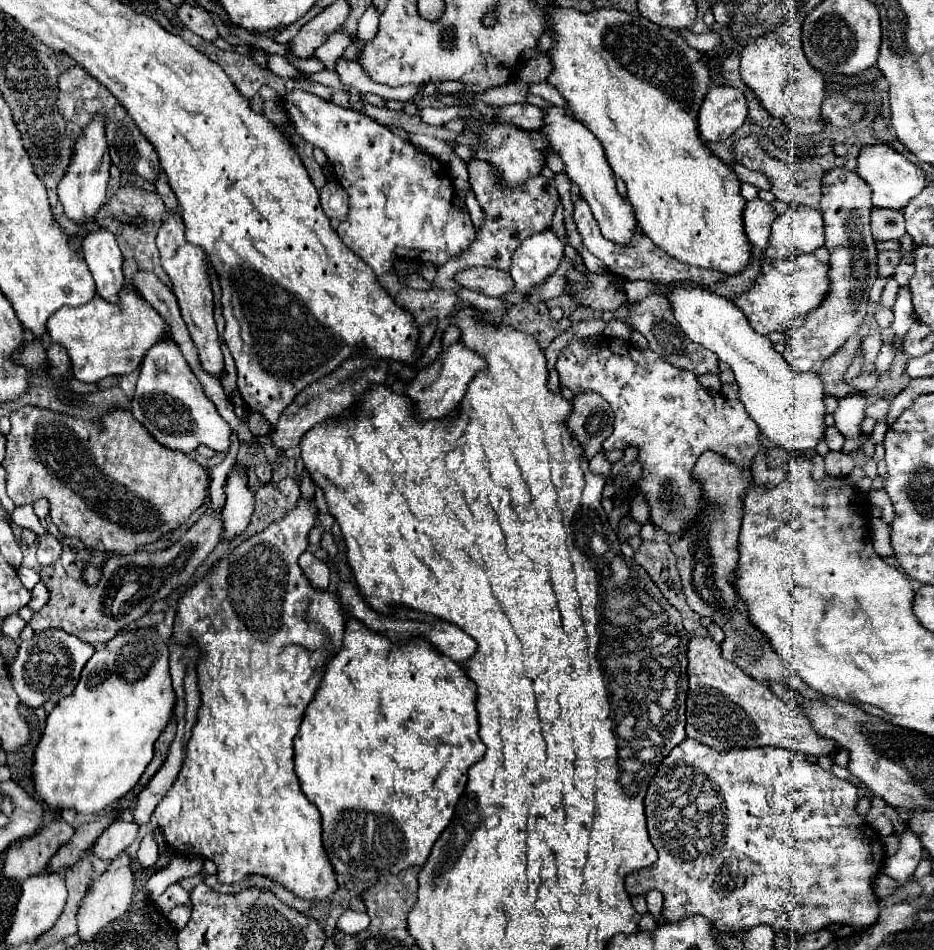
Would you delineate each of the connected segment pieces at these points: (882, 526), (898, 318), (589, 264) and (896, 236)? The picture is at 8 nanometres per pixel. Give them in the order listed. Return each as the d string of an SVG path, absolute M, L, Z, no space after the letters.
M876 518L870 524L870 532L872 532L870 536L872 536L872 544L874 544L876 554L882 558L890 558L894 554L894 550L890 546L890 526L882 518Z
M902 286L898 292L898 298L896 298L896 304L894 304L894 322L890 326L894 330L896 340L902 340L904 334L908 332L908 326L916 320L912 314L914 314L914 310L912 310L912 302L910 302L910 290L908 290L908 286Z
M580 248L580 255L583 258L586 270L590 273L602 274L605 272L604 264L601 260L590 254L586 248Z
M872 210L874 240L900 240L906 234L902 210Z

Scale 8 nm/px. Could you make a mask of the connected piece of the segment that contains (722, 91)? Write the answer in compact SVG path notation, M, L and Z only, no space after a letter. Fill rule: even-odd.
M710 86L698 112L698 130L704 142L726 140L748 116L746 96L732 86Z

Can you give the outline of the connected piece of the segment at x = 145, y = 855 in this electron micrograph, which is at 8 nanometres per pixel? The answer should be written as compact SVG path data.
M148 834L142 838L142 844L140 844L140 850L136 854L138 862L142 864L142 868L152 868L158 859L158 846L154 842L154 836Z

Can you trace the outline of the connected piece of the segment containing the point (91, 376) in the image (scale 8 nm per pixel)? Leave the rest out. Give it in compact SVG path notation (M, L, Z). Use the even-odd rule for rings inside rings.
M130 288L120 292L120 306L96 296L92 302L78 308L64 306L48 320L48 338L52 344L66 348L72 378L88 384L110 374L128 374L136 370L146 350L168 334L170 328L158 316L158 312L146 300L140 300Z

